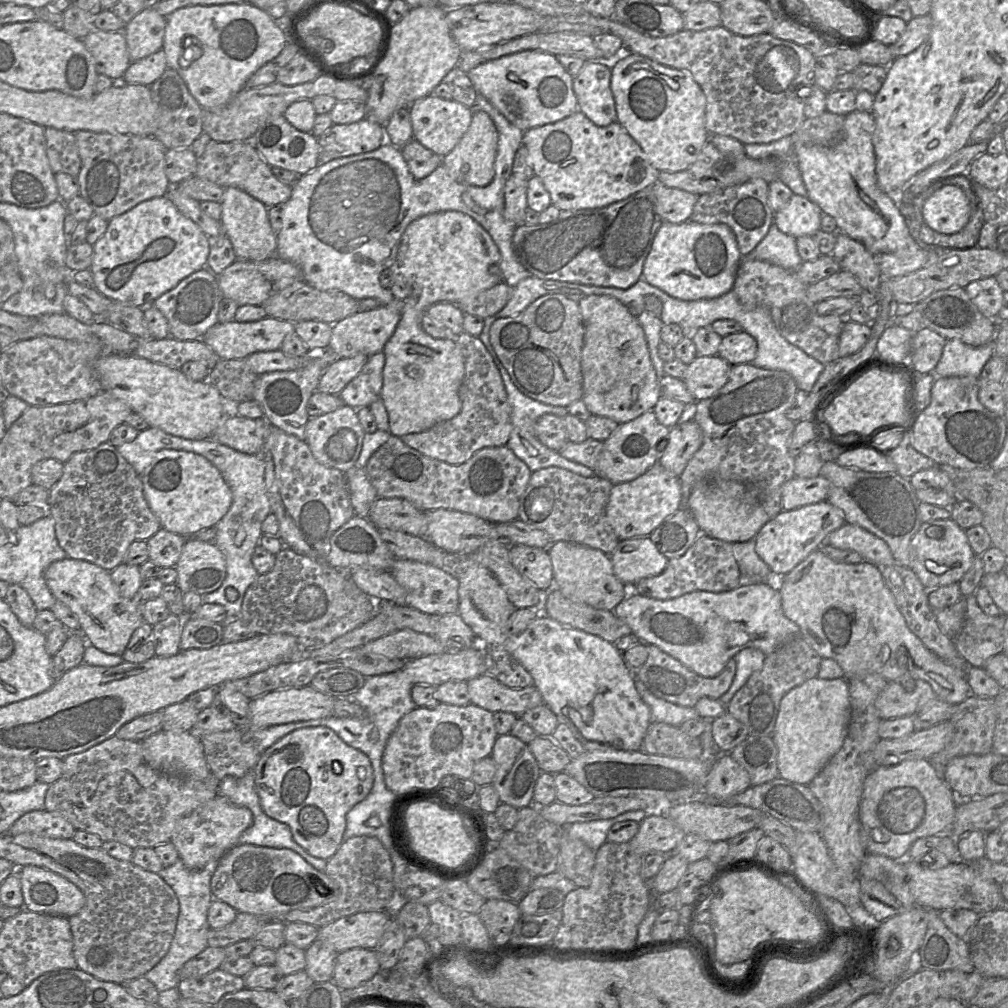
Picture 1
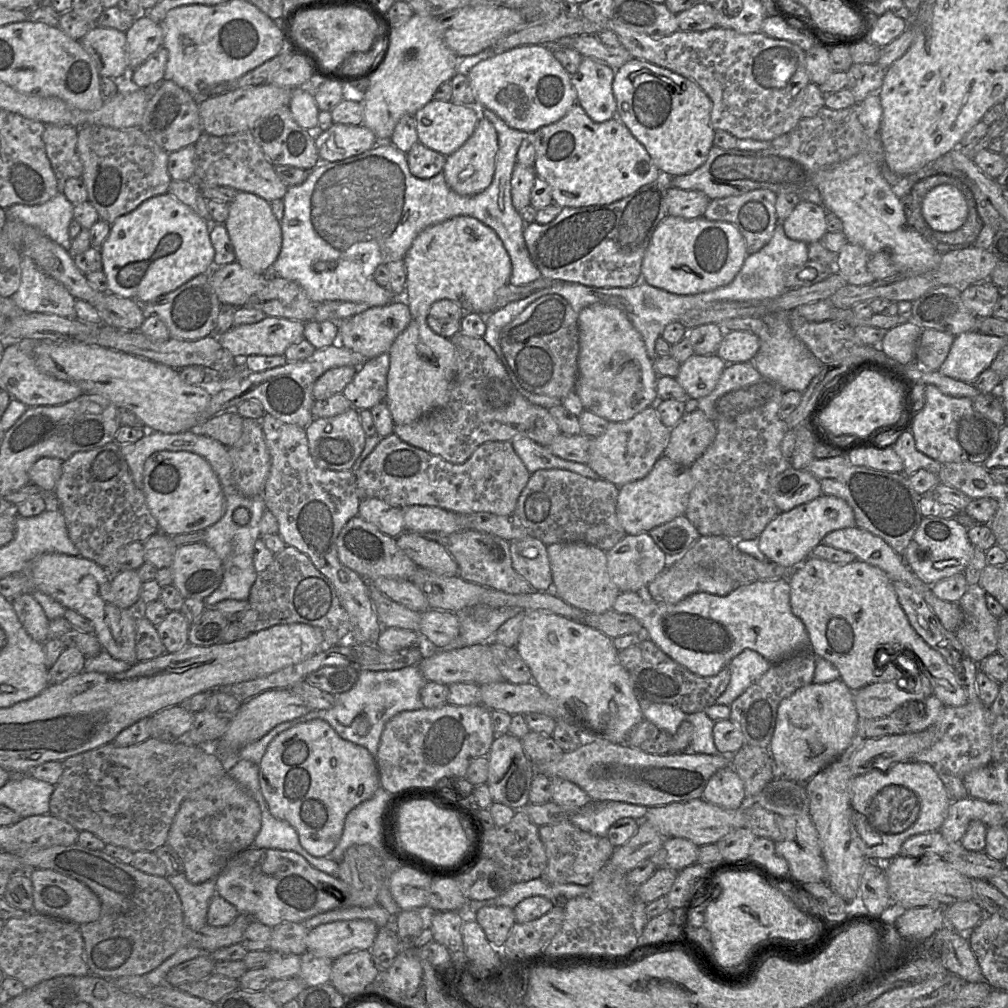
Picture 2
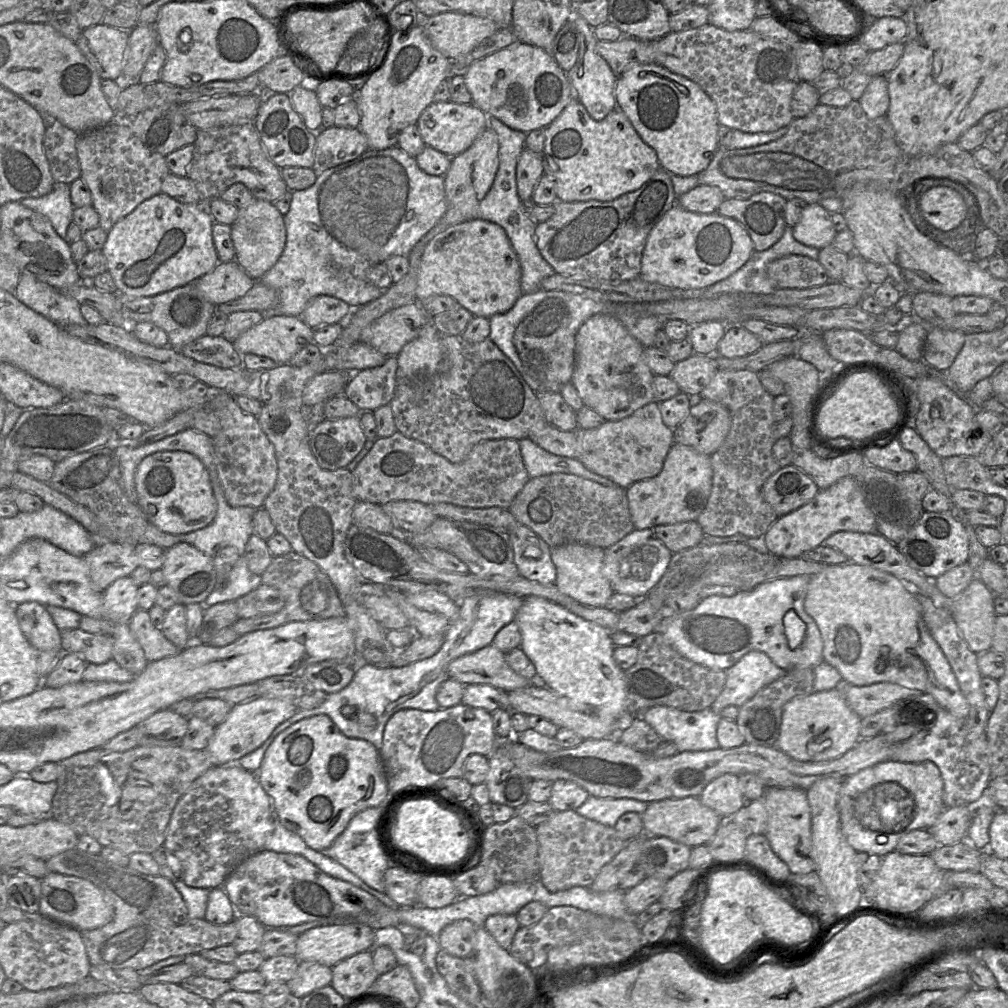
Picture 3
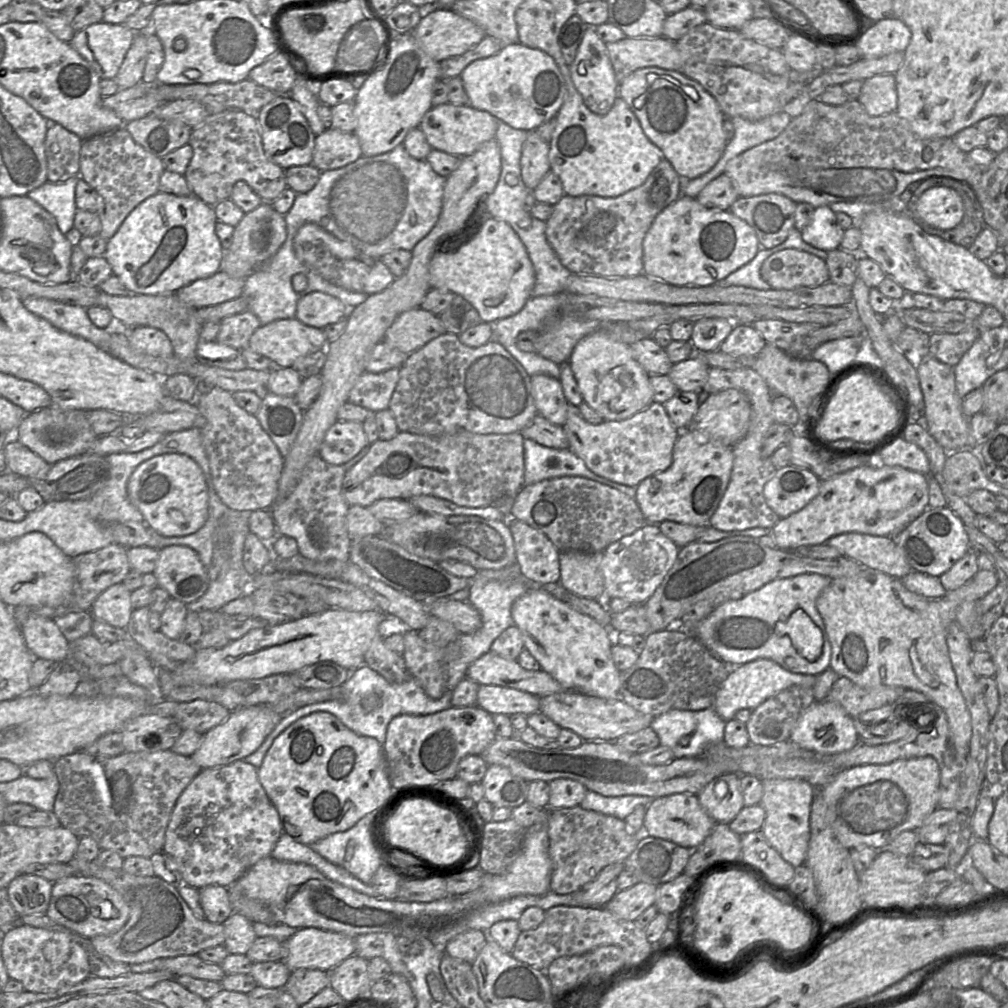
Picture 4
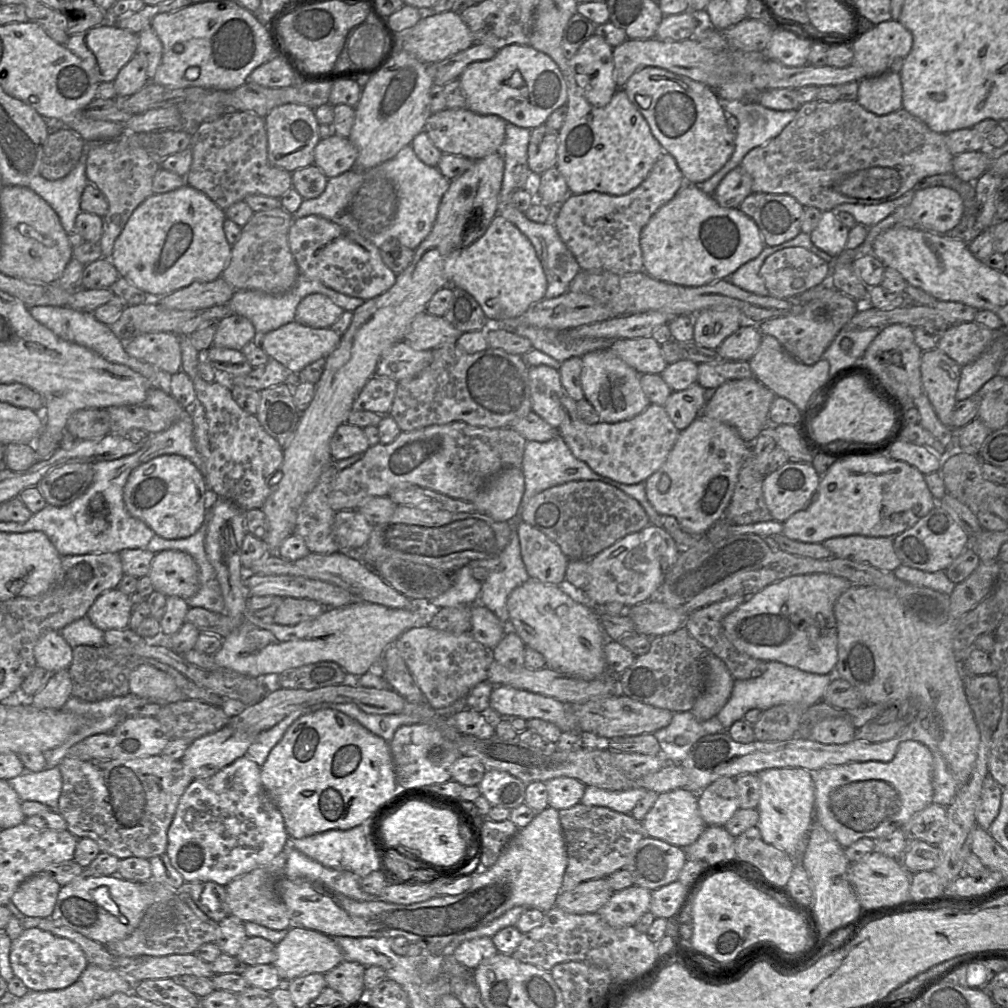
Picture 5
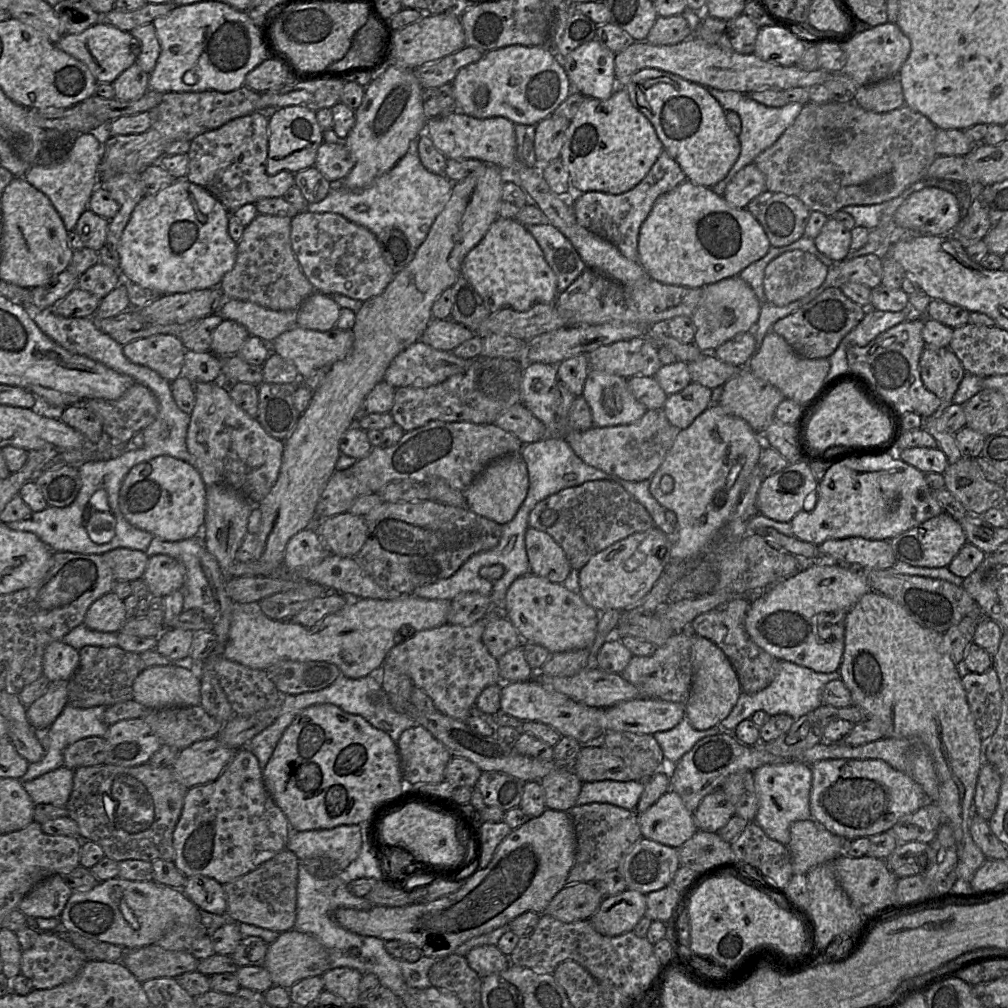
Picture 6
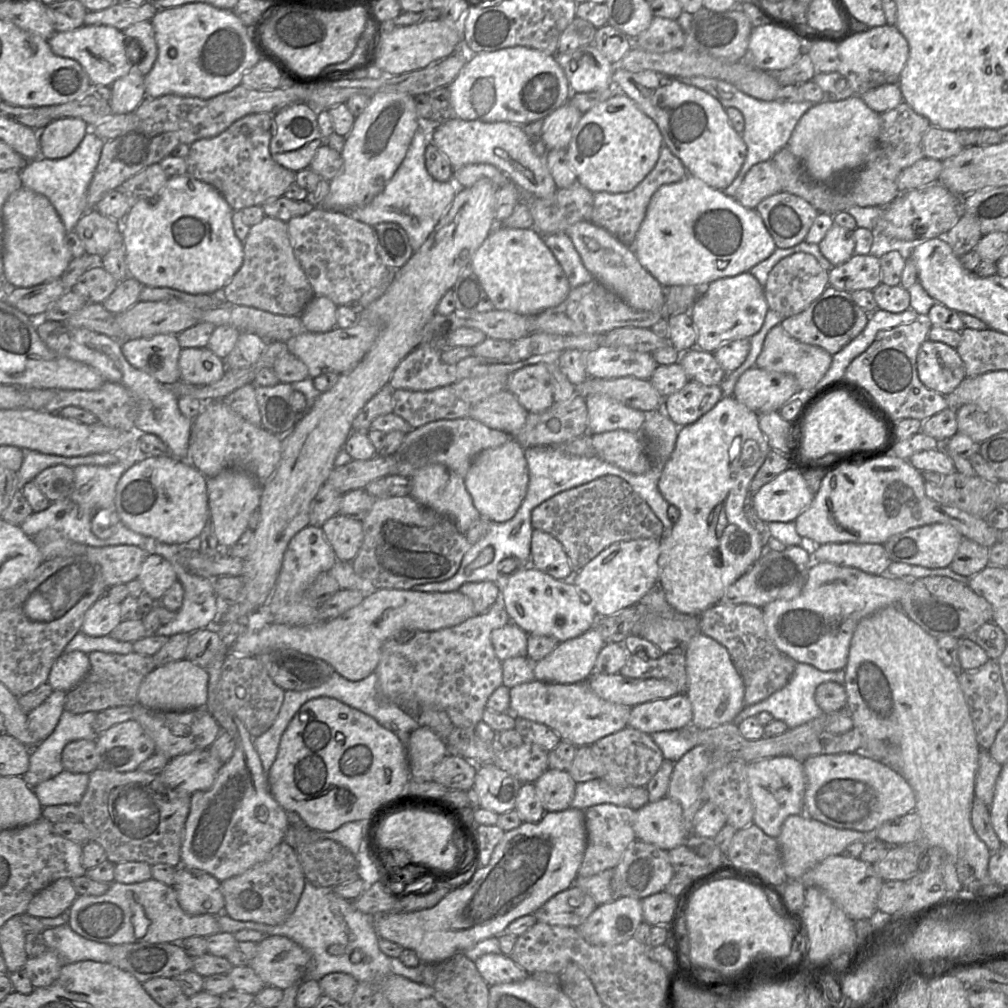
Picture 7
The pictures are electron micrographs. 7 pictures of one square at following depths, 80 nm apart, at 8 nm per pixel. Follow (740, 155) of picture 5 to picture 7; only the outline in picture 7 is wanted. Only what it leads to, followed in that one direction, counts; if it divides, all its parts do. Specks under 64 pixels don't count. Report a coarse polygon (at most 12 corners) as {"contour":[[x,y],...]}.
{"contour":[[677,79],[743,114],[747,155],[723,190],[735,197],[751,167],[787,146],[798,120],[815,105],[758,100],[734,84]]}

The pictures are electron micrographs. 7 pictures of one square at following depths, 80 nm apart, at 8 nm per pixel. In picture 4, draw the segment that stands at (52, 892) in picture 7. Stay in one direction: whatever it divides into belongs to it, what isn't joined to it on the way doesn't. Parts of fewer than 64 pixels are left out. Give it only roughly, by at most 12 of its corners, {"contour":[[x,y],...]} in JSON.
{"contour":[[21,874],[6,887],[19,916],[45,914],[53,883]]}

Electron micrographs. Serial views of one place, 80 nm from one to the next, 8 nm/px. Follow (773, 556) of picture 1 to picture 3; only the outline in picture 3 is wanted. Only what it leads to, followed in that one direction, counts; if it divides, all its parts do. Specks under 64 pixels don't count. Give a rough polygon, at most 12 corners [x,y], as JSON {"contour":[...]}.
{"contour":[[839,479],[764,535],[802,556],[839,531],[877,533],[862,486]]}

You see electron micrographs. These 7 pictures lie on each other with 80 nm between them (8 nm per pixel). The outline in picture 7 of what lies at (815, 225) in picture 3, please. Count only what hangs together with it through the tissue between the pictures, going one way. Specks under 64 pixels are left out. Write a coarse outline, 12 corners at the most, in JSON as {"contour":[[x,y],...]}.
{"contour":[[834,224],[818,246],[833,266],[855,254],[853,231]]}

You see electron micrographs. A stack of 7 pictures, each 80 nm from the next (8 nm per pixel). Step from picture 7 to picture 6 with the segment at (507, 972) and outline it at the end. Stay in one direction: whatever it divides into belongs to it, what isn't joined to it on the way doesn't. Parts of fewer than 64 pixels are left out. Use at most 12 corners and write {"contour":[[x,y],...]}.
{"contour":[[495,945],[475,947],[465,958],[481,978],[511,965]]}

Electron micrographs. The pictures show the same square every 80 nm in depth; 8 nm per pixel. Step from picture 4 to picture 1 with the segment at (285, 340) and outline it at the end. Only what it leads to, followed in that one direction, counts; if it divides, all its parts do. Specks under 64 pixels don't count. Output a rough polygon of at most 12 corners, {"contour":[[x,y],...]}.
{"contour":[[216,323],[202,337],[220,359],[279,350],[295,323]]}

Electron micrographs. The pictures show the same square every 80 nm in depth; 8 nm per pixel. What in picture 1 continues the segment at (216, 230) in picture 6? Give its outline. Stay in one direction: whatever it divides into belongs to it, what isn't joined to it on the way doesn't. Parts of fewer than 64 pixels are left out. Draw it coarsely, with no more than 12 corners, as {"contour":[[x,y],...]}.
{"contour":[[167,194],[113,217],[94,288],[145,308],[207,267],[209,241]]}

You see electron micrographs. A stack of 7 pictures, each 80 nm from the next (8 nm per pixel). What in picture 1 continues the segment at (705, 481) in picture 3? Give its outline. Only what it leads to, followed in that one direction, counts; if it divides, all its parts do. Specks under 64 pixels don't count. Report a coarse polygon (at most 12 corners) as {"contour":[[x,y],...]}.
{"contour":[[656,463],[612,487],[620,541],[647,537],[680,507],[680,477]]}

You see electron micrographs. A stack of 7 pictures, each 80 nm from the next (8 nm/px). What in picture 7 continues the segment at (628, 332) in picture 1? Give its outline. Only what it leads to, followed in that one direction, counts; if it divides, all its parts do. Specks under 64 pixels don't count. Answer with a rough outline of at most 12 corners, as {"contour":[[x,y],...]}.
{"contour":[[585,396],[588,433],[642,431],[646,413]]}

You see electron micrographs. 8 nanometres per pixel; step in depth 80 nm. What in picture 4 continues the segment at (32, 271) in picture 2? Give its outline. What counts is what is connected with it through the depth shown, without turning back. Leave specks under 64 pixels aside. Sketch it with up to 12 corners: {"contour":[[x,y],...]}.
{"contour":[[34,297],[22,303],[56,328],[109,352],[110,328],[87,308]]}

